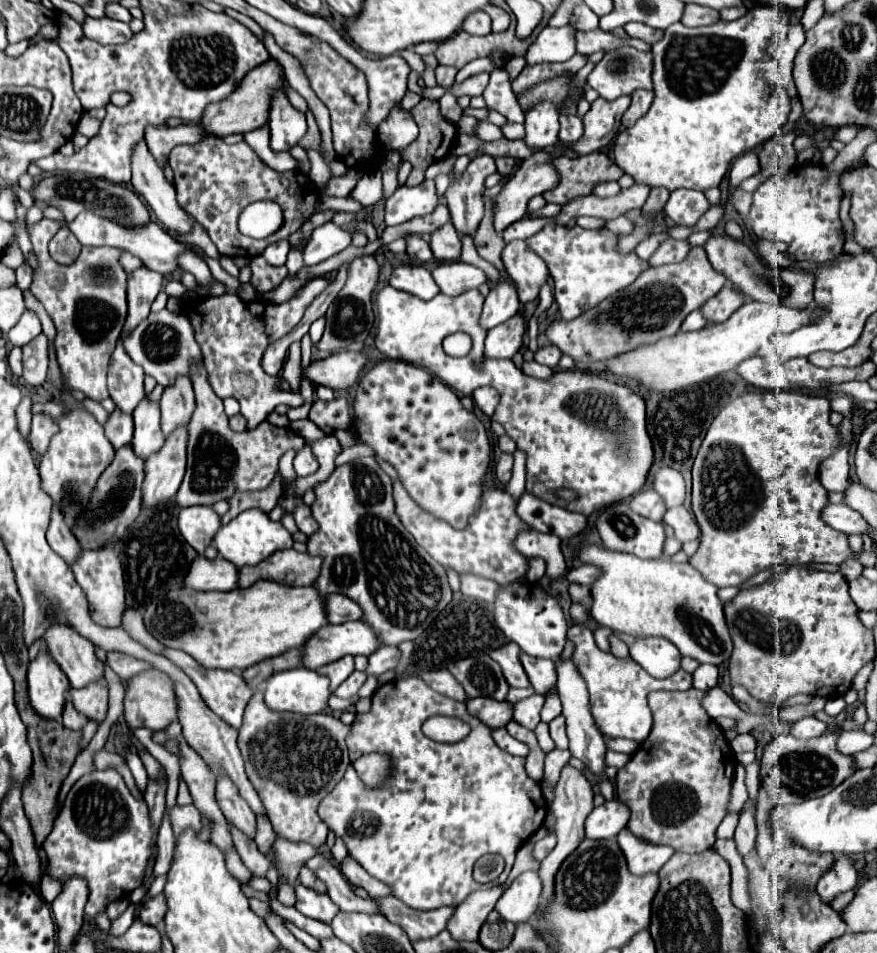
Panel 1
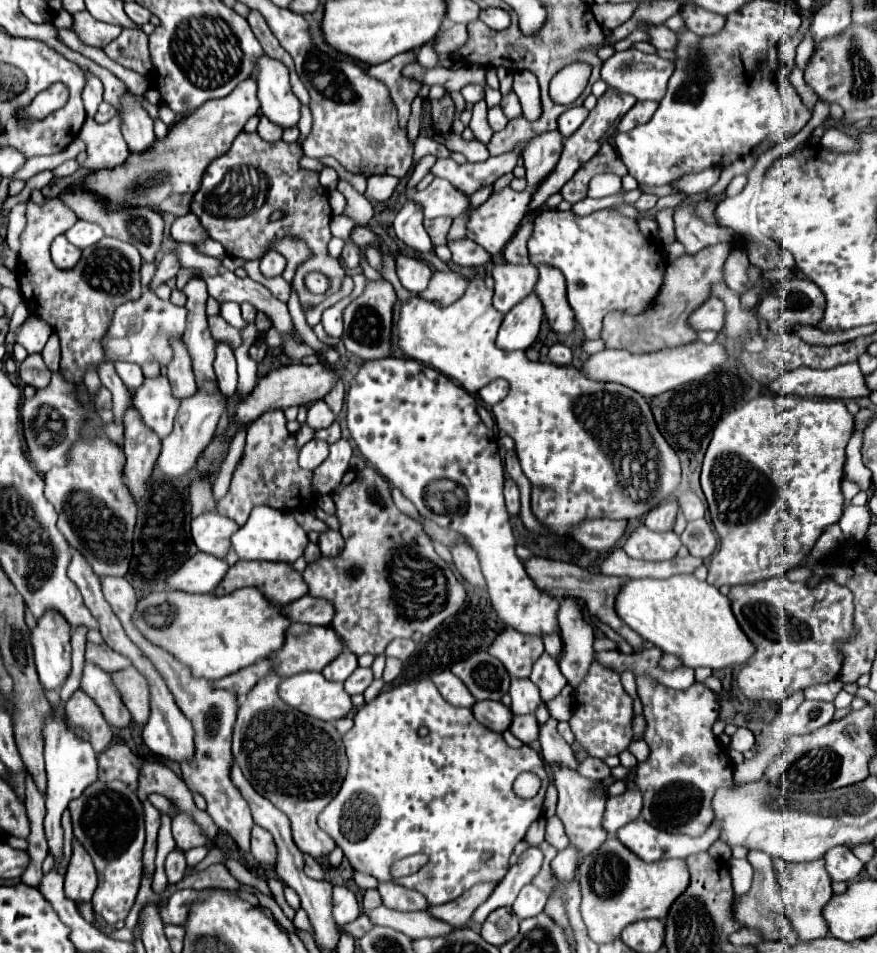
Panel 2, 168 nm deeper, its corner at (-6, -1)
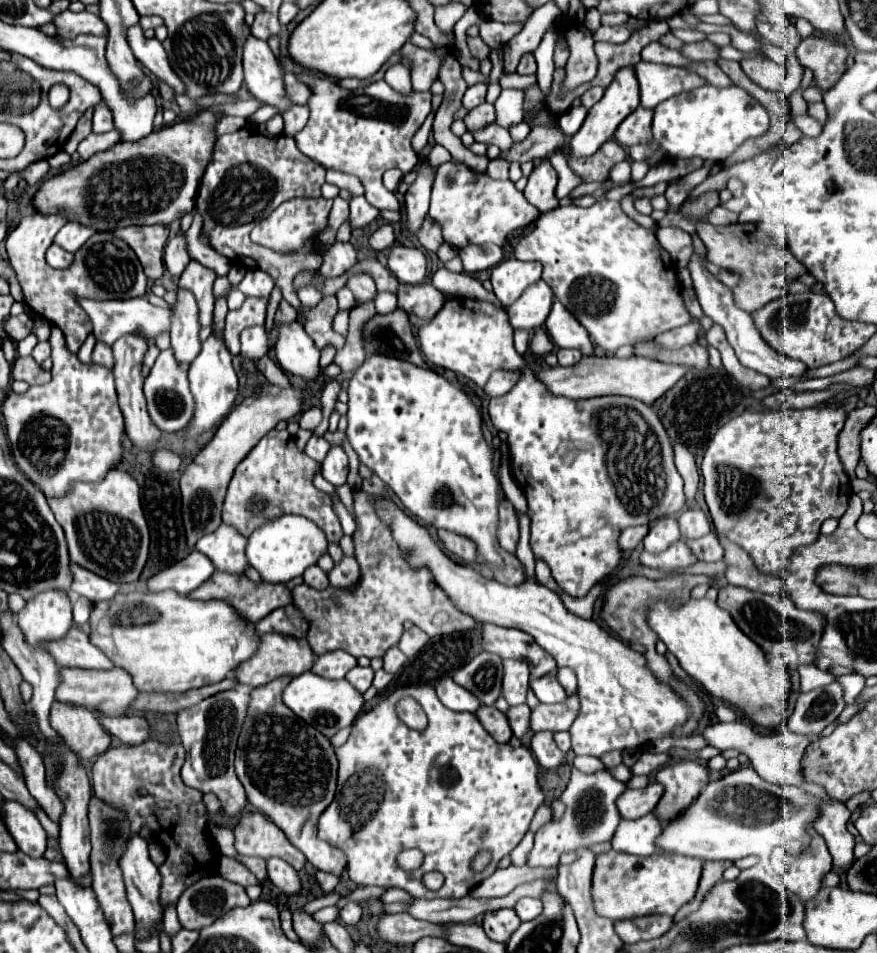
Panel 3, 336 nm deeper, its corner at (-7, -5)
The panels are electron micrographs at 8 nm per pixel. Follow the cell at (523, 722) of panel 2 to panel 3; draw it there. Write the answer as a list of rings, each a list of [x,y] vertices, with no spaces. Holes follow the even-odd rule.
[[[528,704],[510,706],[506,716],[508,716],[510,728],[512,728],[516,738],[522,738],[530,730],[530,726],[528,726],[528,722],[530,722],[530,708],[528,708]]]

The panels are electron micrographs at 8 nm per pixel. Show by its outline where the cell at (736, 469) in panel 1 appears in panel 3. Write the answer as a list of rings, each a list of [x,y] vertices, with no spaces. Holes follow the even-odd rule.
[[[802,408],[802,410],[760,410],[744,412],[714,434],[702,460],[704,496],[716,530],[742,546],[756,568],[778,576],[788,564],[788,554],[796,546],[812,544],[826,518],[840,518],[850,500],[850,478],[838,456],[838,434],[844,426],[842,408]]]

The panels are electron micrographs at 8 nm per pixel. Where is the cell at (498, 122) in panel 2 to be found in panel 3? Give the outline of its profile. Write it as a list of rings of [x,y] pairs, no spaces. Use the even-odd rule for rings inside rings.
[[[484,102],[480,106],[476,106],[474,110],[470,110],[464,118],[464,124],[466,124],[466,130],[468,132],[476,132],[480,128],[484,128],[486,124],[494,122],[496,120],[496,114],[494,114],[494,106]]]

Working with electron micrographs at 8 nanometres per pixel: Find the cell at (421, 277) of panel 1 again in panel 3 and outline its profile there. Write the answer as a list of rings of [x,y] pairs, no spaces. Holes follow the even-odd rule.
[[[392,246],[388,268],[404,284],[422,284],[426,278],[426,256],[414,246]]]

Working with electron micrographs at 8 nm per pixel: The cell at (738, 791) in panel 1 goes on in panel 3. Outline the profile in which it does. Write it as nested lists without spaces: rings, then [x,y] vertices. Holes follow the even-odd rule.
[[[646,814],[636,820],[620,820],[620,826],[612,838],[612,848],[636,856],[662,854],[654,846],[654,840],[660,834],[660,830],[662,826],[656,814]]]

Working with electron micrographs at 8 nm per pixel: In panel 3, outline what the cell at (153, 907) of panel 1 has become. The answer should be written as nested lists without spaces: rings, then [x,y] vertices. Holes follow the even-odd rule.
[[[210,876],[184,890],[176,910],[182,928],[202,930],[220,920],[228,910],[248,904],[250,898],[244,886],[234,884],[222,876]]]

